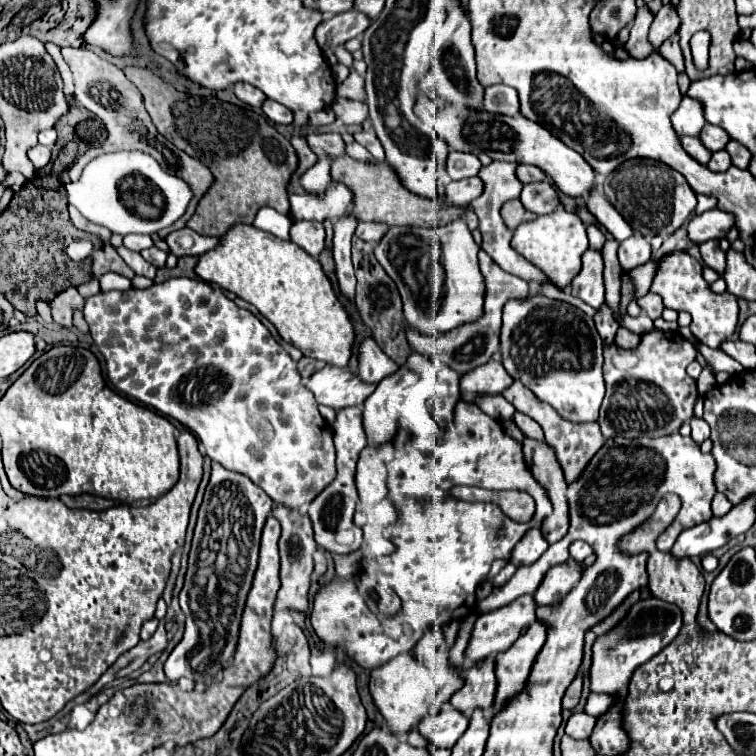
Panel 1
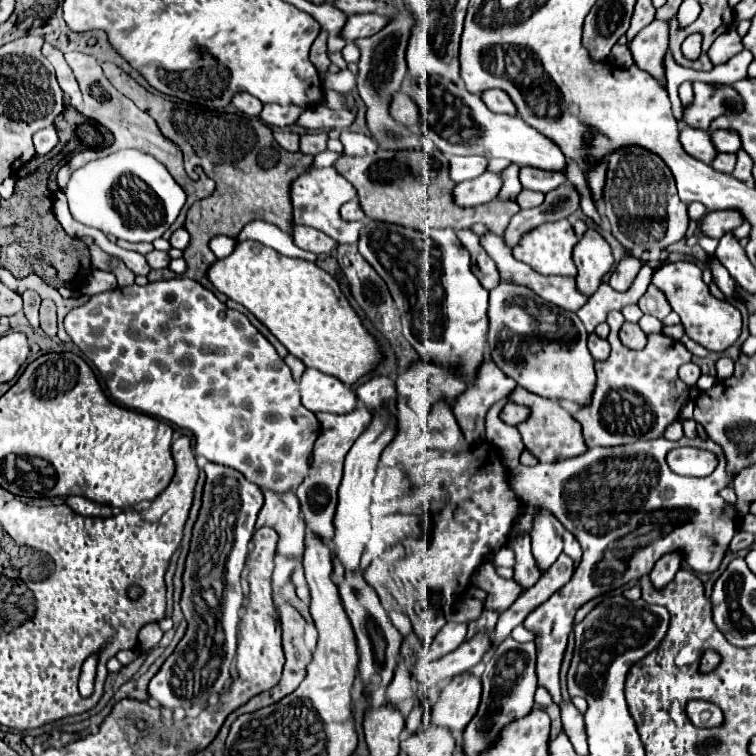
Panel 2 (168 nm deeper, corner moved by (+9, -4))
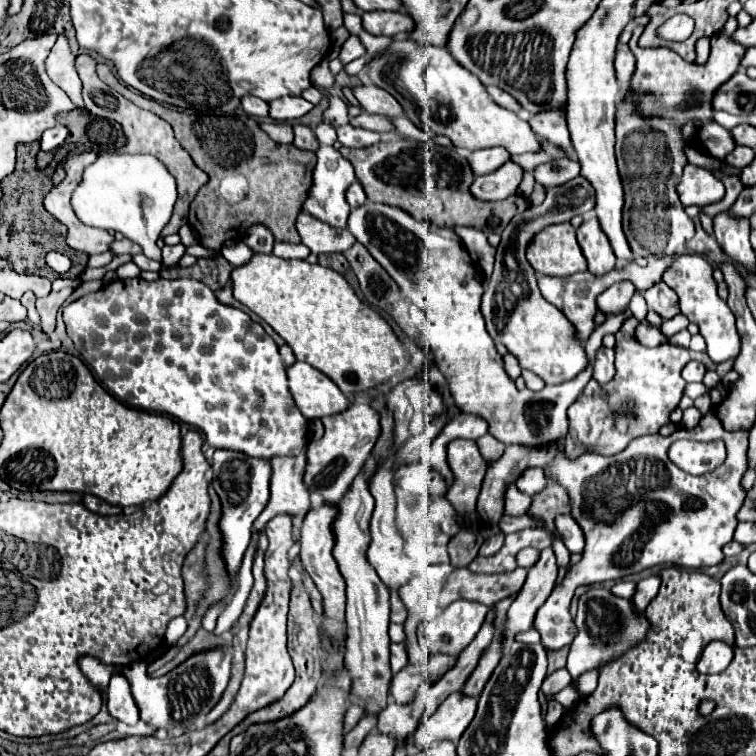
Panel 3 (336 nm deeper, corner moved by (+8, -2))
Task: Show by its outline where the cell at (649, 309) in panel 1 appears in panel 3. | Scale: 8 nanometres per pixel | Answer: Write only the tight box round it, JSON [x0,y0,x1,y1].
[643,282,679,320]

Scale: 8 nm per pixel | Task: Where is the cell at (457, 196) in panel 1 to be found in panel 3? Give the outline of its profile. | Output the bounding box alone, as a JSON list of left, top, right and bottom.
[471,162,523,200]

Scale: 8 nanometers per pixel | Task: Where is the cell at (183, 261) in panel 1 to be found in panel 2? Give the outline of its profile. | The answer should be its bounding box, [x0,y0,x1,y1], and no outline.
[102,62,314,300]

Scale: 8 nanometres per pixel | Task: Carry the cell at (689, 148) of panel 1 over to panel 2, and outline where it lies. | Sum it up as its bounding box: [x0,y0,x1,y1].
[680,126,718,164]

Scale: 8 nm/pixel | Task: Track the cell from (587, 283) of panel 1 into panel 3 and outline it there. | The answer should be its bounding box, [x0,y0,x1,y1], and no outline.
[577,218,615,276]

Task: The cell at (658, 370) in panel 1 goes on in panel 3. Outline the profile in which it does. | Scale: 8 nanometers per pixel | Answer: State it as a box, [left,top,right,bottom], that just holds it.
[565,318,691,458]

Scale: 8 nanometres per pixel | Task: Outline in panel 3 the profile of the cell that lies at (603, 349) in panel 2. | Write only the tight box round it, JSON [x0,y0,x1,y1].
[593,346,615,382]

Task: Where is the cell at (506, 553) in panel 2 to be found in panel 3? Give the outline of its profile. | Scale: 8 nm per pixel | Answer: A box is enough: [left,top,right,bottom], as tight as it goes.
[517,548,539,570]

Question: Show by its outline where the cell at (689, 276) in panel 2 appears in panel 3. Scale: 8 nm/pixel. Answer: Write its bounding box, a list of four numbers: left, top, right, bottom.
[663,254,739,362]

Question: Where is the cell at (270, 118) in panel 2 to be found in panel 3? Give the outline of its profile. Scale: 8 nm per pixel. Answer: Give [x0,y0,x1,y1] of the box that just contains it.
[269,96,313,122]

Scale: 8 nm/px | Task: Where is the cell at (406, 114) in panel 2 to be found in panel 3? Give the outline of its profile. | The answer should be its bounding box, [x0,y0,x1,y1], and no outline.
[353,86,403,116]

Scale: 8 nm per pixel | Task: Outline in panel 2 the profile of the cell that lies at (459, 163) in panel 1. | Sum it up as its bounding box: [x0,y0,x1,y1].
[450,156,488,182]

